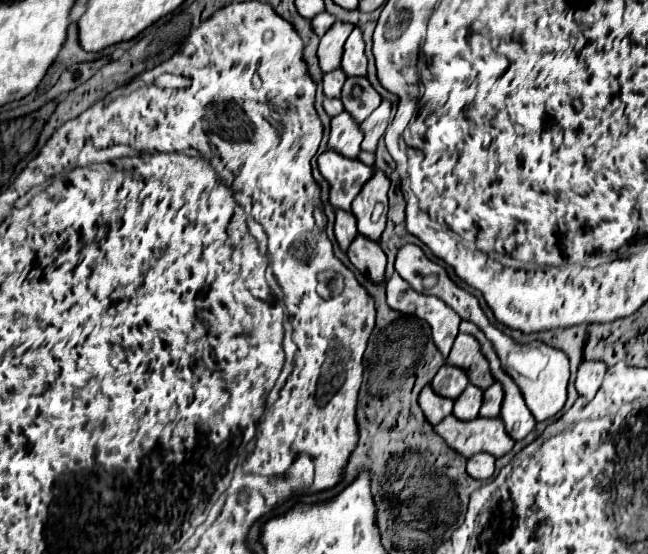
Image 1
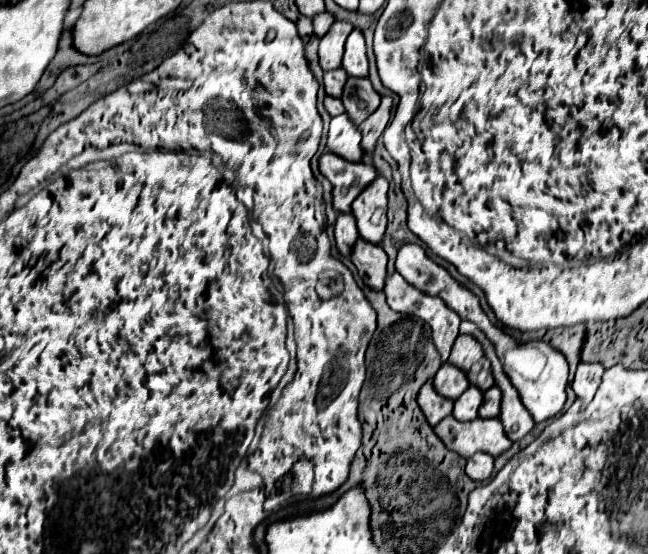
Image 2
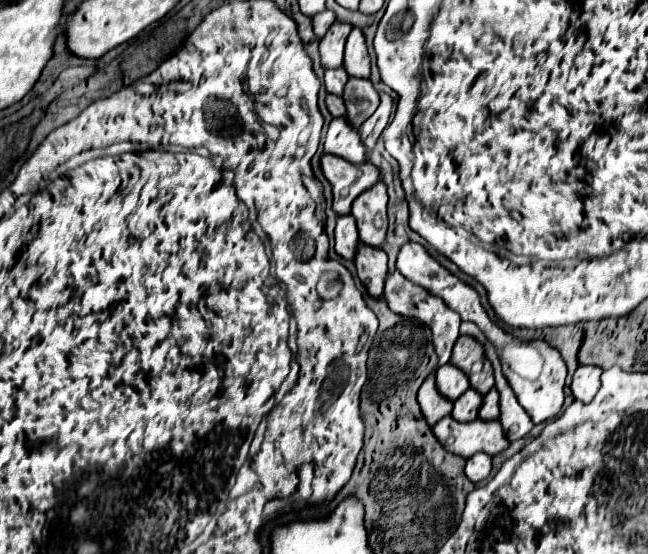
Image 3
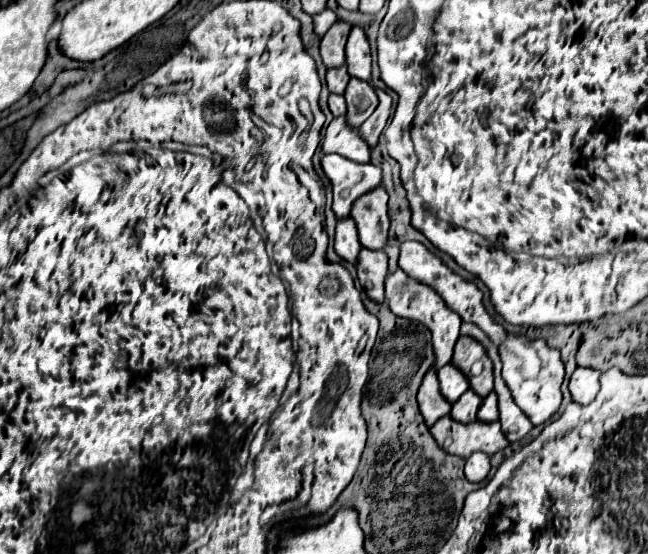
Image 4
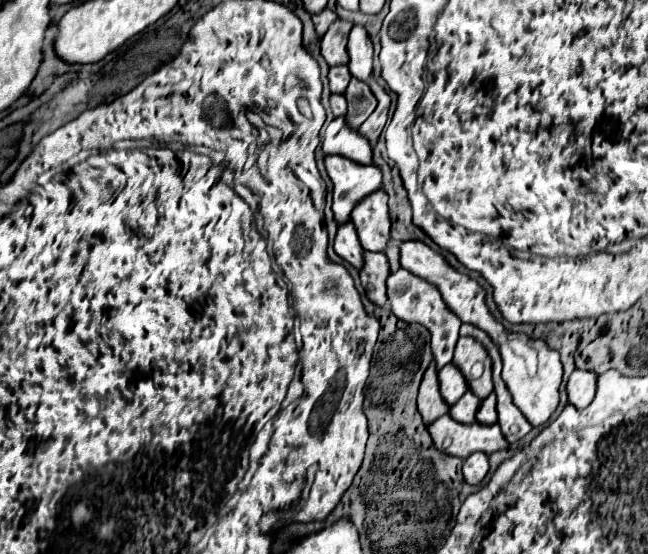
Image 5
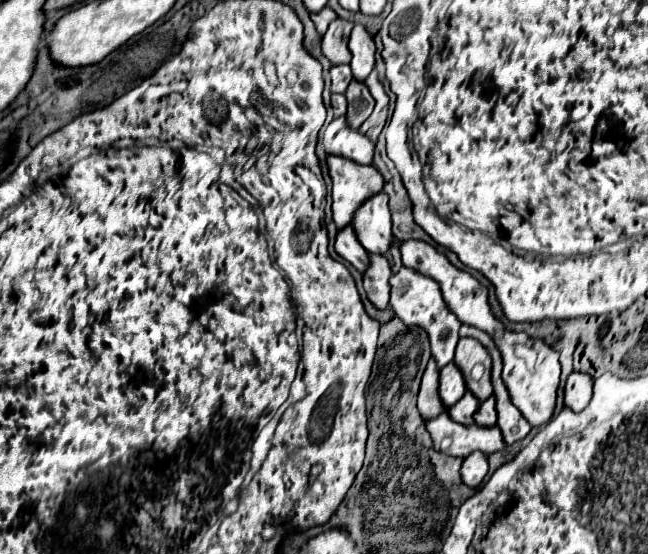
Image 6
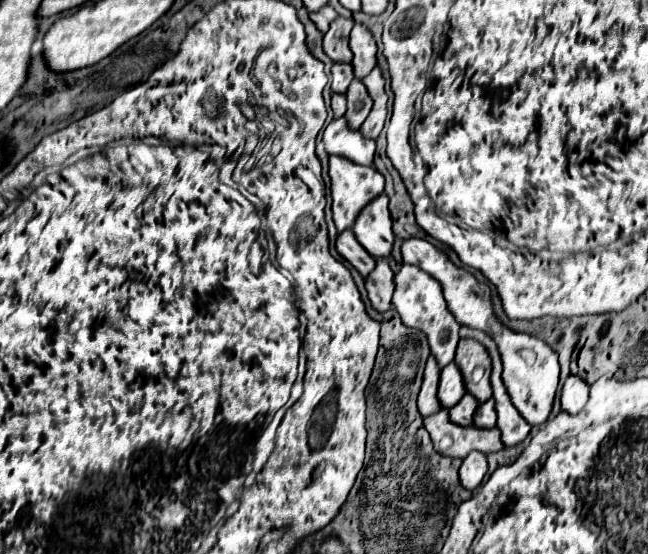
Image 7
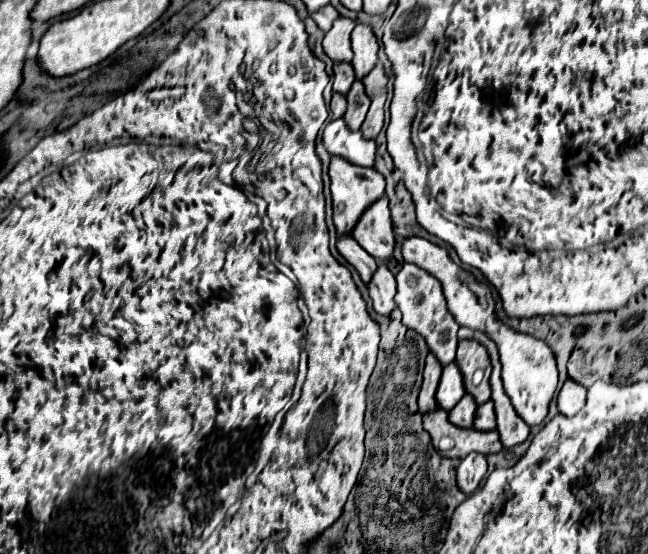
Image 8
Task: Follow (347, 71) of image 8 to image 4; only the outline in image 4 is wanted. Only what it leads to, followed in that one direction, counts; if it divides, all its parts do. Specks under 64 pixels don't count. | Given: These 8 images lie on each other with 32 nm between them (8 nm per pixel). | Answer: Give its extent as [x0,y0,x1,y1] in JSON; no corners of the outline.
[326,66,350,94]

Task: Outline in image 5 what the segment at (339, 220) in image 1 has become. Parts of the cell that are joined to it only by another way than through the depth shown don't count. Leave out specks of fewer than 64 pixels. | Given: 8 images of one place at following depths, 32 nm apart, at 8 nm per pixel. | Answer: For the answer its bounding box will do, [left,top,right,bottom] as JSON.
[334,220,362,268]

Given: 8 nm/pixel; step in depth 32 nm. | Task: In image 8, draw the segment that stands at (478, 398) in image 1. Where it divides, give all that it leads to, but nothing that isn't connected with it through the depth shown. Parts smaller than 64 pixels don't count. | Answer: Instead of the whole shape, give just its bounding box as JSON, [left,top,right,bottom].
[450,394,478,428]

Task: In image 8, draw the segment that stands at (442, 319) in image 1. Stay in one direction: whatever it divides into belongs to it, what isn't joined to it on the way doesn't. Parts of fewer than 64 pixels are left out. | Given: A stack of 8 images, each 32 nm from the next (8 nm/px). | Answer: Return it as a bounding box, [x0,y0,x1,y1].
[394,264,460,366]

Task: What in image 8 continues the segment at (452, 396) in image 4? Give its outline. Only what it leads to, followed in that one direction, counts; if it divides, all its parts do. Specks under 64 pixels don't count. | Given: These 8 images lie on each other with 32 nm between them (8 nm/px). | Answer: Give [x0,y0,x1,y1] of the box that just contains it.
[436,362,466,410]

